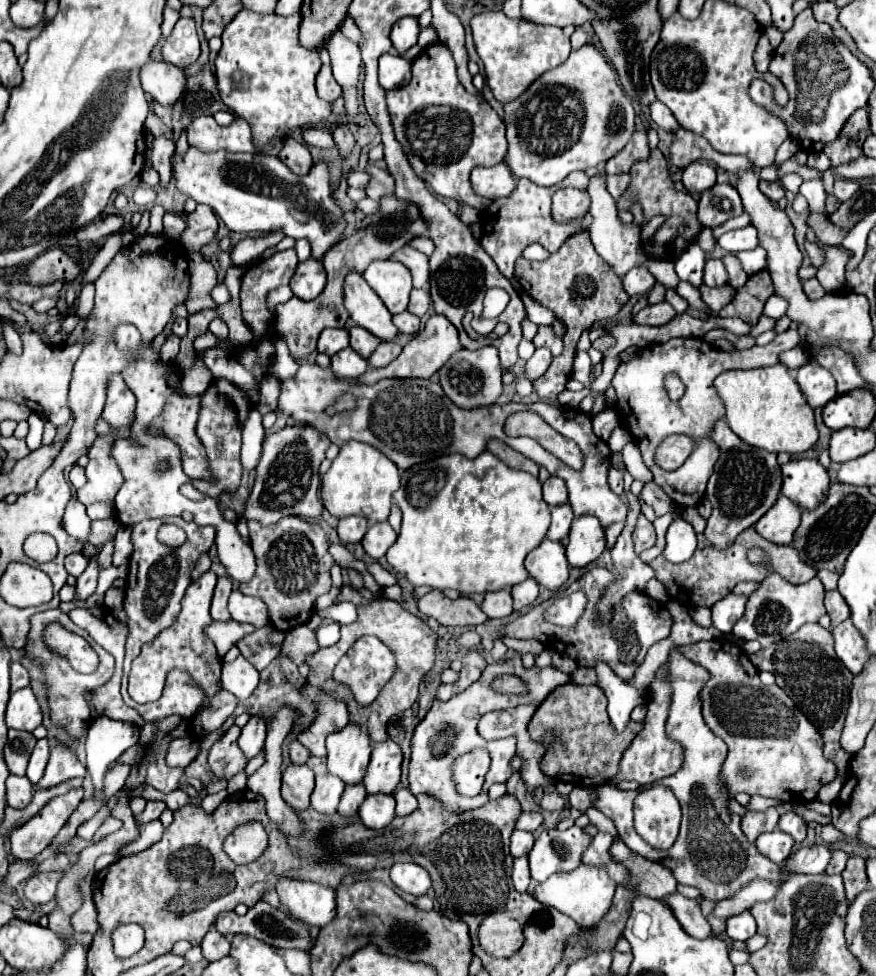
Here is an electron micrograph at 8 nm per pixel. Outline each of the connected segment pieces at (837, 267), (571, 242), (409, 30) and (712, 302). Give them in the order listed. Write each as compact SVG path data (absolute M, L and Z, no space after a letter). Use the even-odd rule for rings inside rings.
M825 248L825 266L817 270L817 280L827 293L841 290L845 284L845 267L852 258L848 252L837 248Z
M587 230L575 232L567 242L563 242L561 250L557 250L543 262L529 262L525 258L519 258L515 262L515 278L535 302L549 308L565 324L563 334L565 348L561 356L553 358L547 372L533 382L533 390L541 400L557 400L557 394L565 390L565 384L571 378L575 346L583 328L593 326L599 320L613 318L629 300L629 296L623 290L621 278L613 274L611 266L595 252Z
M401 18L393 24L393 30L391 30L391 42L393 42L393 48L399 52L399 54L405 54L411 46L417 44L417 36L419 36L419 24L417 24L417 18Z
M701 286L699 288L699 292L701 292L701 298L703 298L703 302L711 308L711 312L713 314L717 314L723 306L727 306L731 300L733 300L733 296L735 296L735 288L731 288L731 286L723 286L723 288L709 288L709 286Z

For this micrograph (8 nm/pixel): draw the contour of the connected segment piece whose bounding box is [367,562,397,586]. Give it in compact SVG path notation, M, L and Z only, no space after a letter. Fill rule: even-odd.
M377 562L367 564L367 570L369 570L369 574L375 578L375 582L377 582L379 586L391 586L391 584L395 584L395 582L397 582L397 580L395 580L395 576L393 576L391 572L383 570Z

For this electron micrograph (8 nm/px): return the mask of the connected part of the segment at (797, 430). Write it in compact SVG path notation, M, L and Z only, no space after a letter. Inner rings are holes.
M783 364L755 370L727 370L717 376L715 388L725 402L725 418L731 430L743 442L773 454L801 454L817 442L815 414Z

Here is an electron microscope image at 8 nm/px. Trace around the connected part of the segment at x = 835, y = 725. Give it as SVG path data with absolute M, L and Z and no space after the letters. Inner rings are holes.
M805 624L801 630L791 634L789 638L763 648L749 656L757 670L767 670L777 676L777 686L781 686L797 704L797 708L817 726L825 740L825 756L837 764L837 778L825 784L819 790L819 800L831 804L837 798L845 778L849 776L849 762L851 756L841 748L839 738L843 732L845 722L845 704L849 708L849 692L853 686L853 674L845 668L845 664L837 658L833 650L833 636L819 624Z

